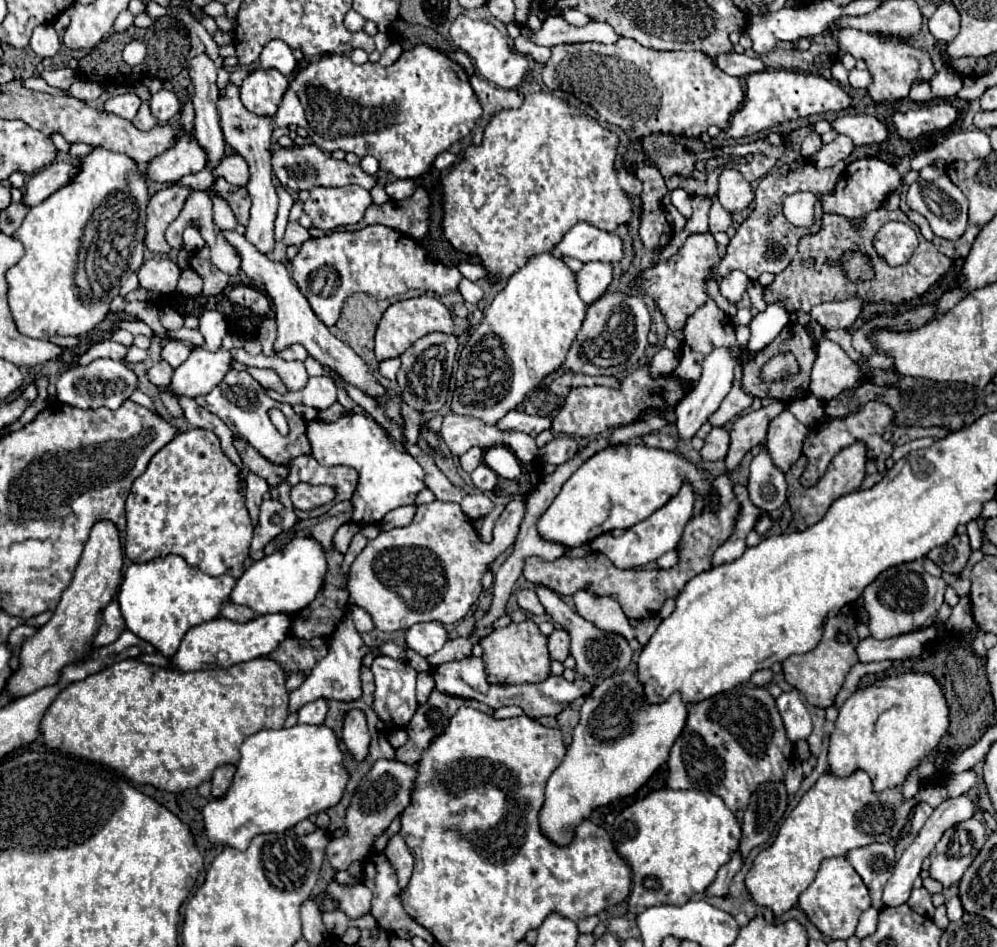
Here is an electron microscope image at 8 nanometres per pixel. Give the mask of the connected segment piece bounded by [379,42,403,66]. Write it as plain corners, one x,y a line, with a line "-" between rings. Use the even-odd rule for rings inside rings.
393,42
393,44
381,54
379,64
381,64
381,66
391,66
391,64
401,56
401,52
403,52
403,48
401,48
397,42

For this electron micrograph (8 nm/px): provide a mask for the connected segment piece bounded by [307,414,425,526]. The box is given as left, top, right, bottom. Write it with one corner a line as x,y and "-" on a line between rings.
345,414
333,424
319,420
307,422
307,438
311,442
311,456
321,466
351,466
359,472
359,484
351,498
353,522
381,524
383,516
397,506
413,504
417,494
425,488
425,472
421,464
399,450
383,434
381,426
361,414

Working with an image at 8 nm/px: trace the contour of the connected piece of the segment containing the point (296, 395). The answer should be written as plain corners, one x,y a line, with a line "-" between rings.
327,376
309,378
309,382
303,390
290,391
285,395
280,395
269,389
266,389
266,392
268,396
278,402
288,403
292,406
305,404
305,406
311,406
315,410
327,410
331,404
335,404
335,382

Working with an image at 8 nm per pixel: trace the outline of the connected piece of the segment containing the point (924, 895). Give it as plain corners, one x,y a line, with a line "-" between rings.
923,886
911,892
909,906
911,906
917,914
925,914
927,918
931,918
931,916
933,916
933,912
935,912
935,906
931,904
931,894
929,894

